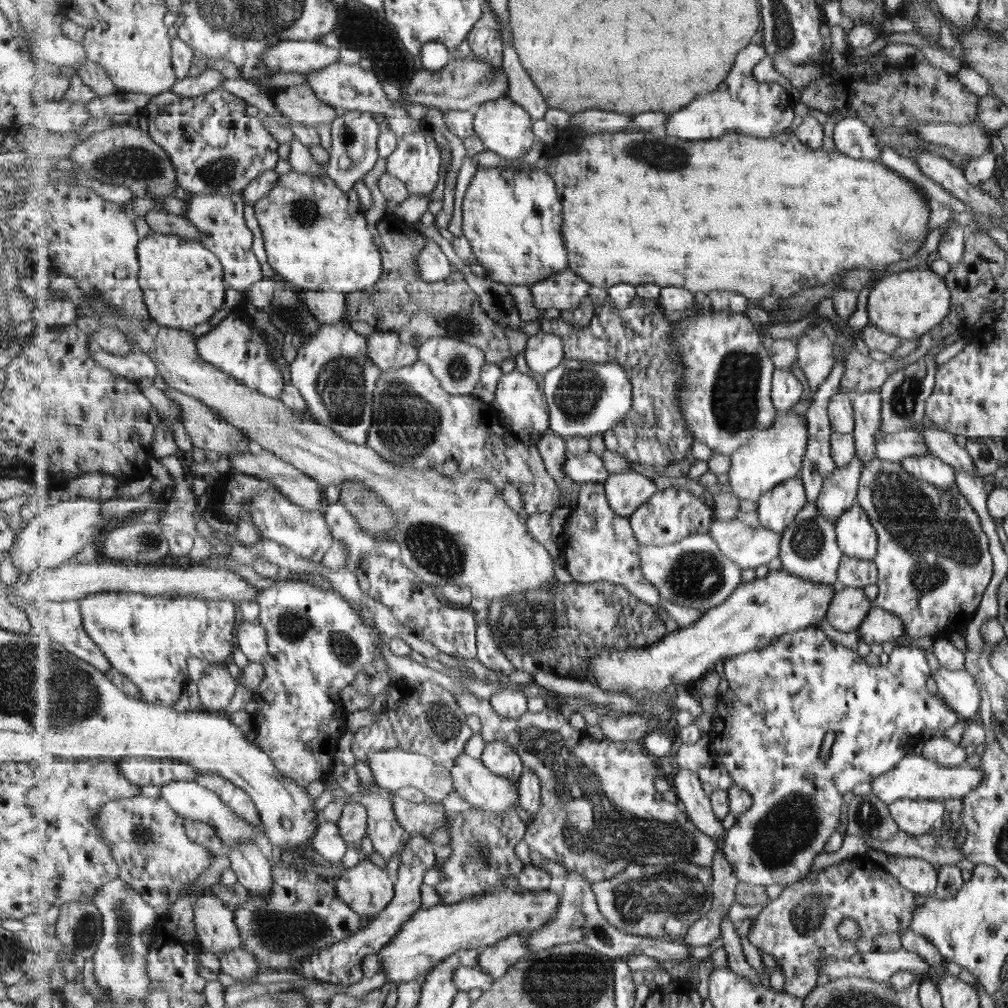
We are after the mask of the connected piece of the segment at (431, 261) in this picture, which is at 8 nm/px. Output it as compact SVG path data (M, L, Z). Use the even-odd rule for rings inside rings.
M425 238L424 247L416 257L416 265L420 266L421 279L429 283L447 280L452 274L449 256L429 238Z

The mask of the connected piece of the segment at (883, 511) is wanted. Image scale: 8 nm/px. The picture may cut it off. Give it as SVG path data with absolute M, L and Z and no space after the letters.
M873 459L862 472L857 502L870 516L879 536L875 562L878 566L879 596L872 606L882 608L901 620L904 637L921 640L921 636L944 639L959 631L981 608L989 584L993 584L993 552L989 552L989 532L981 528L981 520L952 484L937 487L912 477L900 463Z

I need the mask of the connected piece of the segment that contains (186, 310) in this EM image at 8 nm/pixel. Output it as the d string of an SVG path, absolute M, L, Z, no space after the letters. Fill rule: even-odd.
M151 233L138 244L140 286L151 318L161 326L187 330L193 335L195 326L209 322L223 304L231 304L231 292L224 280L219 257L199 240L176 234Z

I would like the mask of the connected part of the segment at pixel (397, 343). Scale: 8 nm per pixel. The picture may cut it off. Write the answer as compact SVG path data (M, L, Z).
M377 330L367 336L370 357L382 368L401 368L414 365L418 361L418 349L403 343L395 332Z

